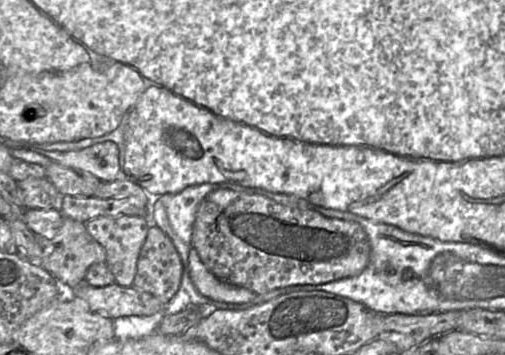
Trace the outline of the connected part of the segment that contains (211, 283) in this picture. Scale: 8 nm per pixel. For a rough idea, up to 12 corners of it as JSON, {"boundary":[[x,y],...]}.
{"boundary":[[194,247],[187,271],[197,291],[213,301],[248,303],[255,292],[207,270]]}

